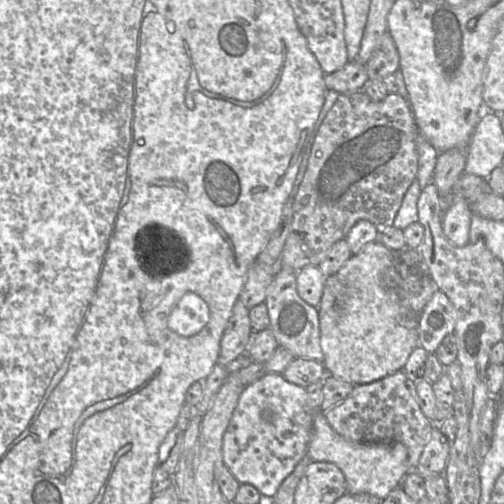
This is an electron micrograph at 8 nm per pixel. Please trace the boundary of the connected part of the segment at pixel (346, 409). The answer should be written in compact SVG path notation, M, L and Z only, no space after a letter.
M403 371L354 386L343 401L324 412L324 415L332 429L347 441L402 443L407 448L409 471L416 470L424 447L430 440L431 431L438 425L421 411L416 384Z

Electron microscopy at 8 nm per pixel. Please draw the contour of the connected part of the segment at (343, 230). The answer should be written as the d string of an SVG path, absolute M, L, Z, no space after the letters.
M350 91L340 94L332 108L328 111L314 139L306 172L294 199L291 229L280 256L282 266L291 268L294 271L299 271L309 265L318 266L331 247L337 241L345 239L350 229L360 220L368 220L373 223L379 234L392 227L404 195L417 176L418 153L416 141L419 134L419 129L410 104L401 95L397 93L388 94L382 101L373 101L364 91Z

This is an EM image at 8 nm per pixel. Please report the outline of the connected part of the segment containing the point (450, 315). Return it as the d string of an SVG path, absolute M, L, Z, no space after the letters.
M437 290L419 317L418 347L424 348L428 354L435 354L442 340L453 334L455 322L453 304L445 293Z

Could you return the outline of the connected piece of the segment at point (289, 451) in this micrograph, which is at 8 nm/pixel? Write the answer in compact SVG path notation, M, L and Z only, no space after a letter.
M266 373L244 387L222 440L224 465L240 484L254 486L265 500L272 499L280 485L307 455L315 410L308 405L306 388L292 384L279 373Z

